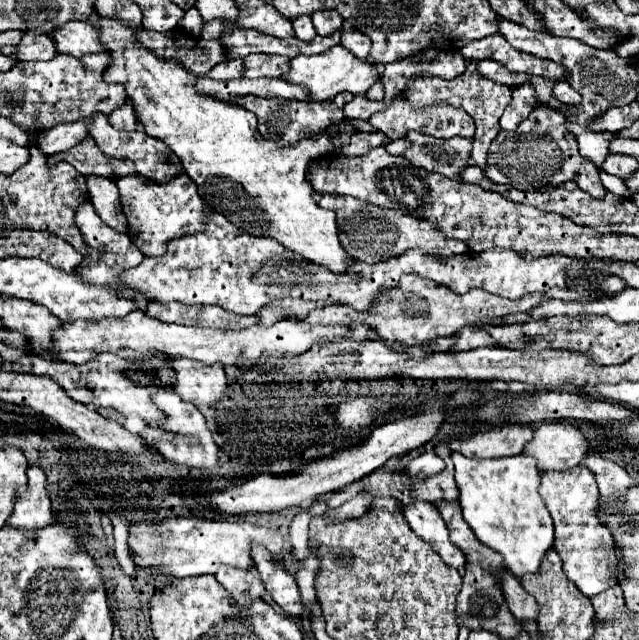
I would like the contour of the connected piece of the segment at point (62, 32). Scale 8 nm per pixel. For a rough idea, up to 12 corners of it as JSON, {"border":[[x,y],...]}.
{"border":[[86,21],[54,29],[58,53],[90,55],[104,47]]}

